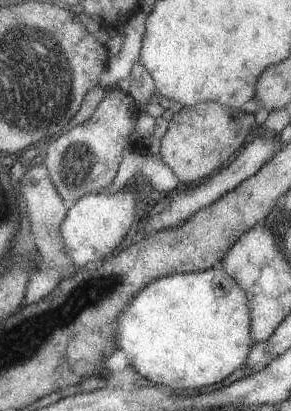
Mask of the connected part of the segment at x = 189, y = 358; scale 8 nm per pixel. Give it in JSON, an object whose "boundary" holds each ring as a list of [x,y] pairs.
{"boundary":[[[210,267],[205,271],[176,273],[149,282],[130,301],[116,319],[115,348],[110,356],[104,356],[105,373],[133,366],[135,371],[152,385],[161,384],[170,392],[196,392],[202,386],[224,380],[236,368],[246,366],[252,342],[250,315],[246,293],[224,270]]]}

